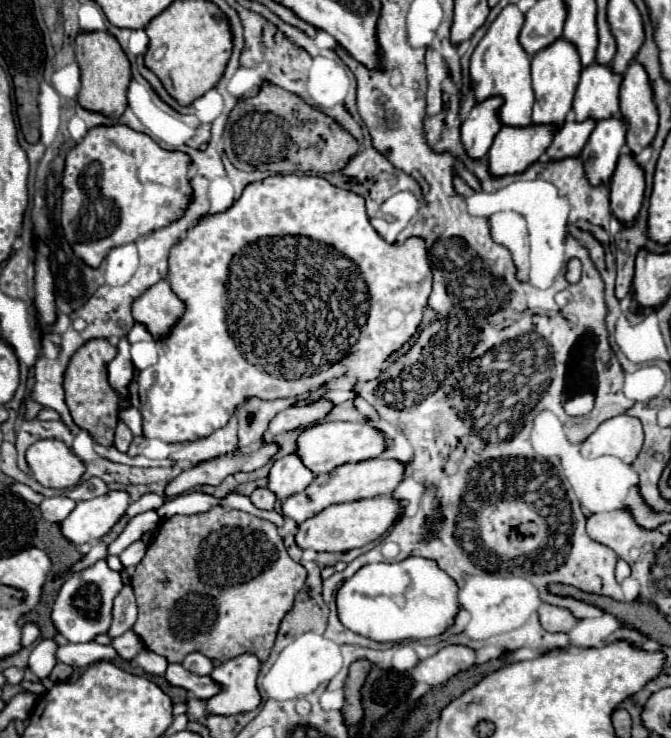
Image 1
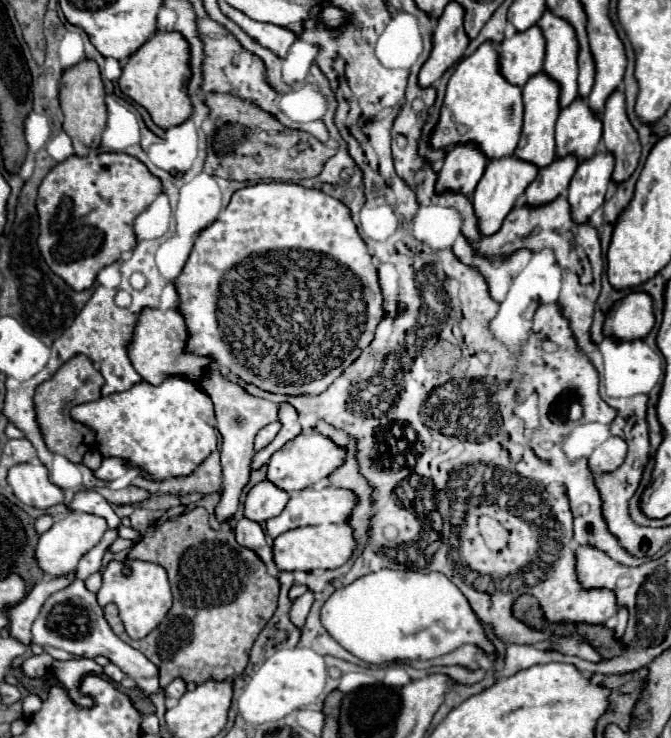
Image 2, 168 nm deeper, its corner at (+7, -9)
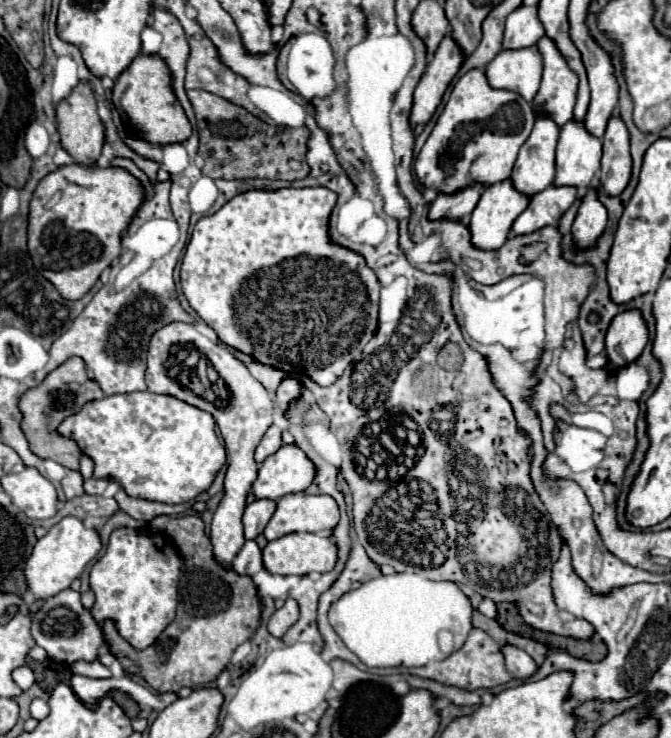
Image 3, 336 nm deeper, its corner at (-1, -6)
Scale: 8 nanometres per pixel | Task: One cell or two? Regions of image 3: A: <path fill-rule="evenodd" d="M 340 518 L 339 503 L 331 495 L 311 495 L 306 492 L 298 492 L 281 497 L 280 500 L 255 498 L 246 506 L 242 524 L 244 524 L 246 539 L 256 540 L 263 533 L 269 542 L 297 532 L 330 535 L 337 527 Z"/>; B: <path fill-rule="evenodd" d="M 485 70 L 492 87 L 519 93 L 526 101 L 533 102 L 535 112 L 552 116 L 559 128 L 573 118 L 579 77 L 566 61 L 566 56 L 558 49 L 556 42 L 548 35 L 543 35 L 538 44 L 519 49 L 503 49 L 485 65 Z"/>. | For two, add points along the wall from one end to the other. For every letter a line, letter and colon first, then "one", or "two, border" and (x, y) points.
A: two, border (277, 500), (275, 510), (265, 525), (263, 532)
B: two, border (537, 44), (536, 46), (541, 54), (542, 71), (540, 84), (533, 97), (533, 101)

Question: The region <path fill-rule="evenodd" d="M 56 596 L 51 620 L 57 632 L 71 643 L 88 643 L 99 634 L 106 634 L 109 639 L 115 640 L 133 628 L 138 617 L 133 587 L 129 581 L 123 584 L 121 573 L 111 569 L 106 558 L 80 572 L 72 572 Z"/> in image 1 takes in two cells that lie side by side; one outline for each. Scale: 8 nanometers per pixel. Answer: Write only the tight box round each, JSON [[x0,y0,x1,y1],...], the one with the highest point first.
[[51,558,122,643],[106,582,138,640]]

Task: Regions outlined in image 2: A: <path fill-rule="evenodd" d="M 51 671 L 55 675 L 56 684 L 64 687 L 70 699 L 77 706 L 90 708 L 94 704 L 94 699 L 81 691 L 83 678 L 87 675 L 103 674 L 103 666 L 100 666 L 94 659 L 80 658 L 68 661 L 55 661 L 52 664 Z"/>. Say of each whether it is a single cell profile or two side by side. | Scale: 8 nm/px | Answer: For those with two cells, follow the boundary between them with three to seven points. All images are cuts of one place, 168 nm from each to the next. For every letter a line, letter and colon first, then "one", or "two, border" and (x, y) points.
A: one

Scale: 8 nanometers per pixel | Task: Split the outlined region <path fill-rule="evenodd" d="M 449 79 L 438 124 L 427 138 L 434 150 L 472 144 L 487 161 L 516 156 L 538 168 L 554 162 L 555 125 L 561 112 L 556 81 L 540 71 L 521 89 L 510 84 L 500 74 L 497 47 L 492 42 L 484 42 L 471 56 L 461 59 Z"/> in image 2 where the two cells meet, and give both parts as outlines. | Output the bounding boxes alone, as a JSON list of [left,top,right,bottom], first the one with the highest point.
[[428,42,523,161],[513,71,561,168]]

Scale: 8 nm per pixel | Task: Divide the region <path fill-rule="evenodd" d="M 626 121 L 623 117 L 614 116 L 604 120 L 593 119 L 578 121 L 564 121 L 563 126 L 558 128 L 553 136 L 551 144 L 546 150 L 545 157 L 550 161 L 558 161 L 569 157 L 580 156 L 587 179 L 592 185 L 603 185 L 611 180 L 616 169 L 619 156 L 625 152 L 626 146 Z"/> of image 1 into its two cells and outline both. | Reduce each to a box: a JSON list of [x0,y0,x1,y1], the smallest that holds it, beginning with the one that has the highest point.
[[580,117,626,185],[545,119,596,161]]

